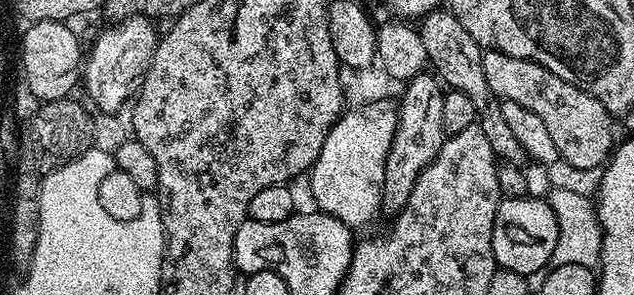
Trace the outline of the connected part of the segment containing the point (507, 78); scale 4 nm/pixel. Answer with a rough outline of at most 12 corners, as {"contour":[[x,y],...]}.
{"contour":[[483,50],[498,100],[532,109],[559,160],[601,168],[616,138],[596,97],[531,59]]}

